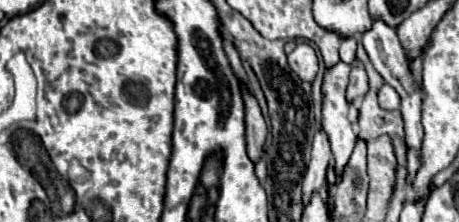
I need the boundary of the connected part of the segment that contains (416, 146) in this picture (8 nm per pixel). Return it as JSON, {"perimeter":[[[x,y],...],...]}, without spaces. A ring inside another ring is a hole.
{"perimeter":[[[374,20],[372,28],[368,32],[362,34],[362,44],[370,56],[370,62],[374,64],[374,68],[380,72],[380,76],[386,80],[386,84],[390,84],[402,98],[402,106],[400,112],[404,116],[404,124],[406,124],[406,144],[408,144],[408,184],[414,180],[416,170],[420,168],[422,160],[420,160],[420,144],[422,144],[422,124],[420,124],[420,106],[422,106],[422,92],[418,88],[418,84],[412,78],[412,72],[408,68],[408,60],[406,60],[406,52],[398,40],[398,34],[394,28],[386,26],[380,20]]]}

